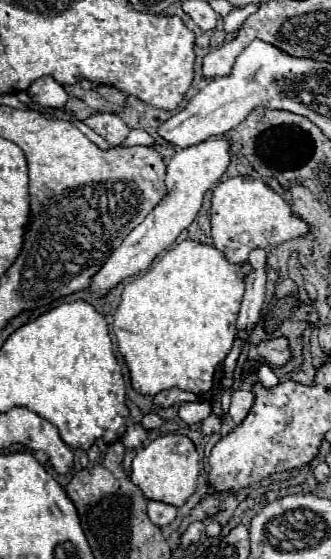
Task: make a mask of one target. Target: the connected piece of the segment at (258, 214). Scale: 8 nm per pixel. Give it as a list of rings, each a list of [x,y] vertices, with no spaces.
[[[235,176],[227,182],[217,184],[213,192],[211,228],[215,248],[221,250],[231,264],[243,266],[253,248],[279,246],[283,242],[307,234],[311,226],[303,218],[295,216],[291,204],[283,200],[275,190],[271,190],[261,178]]]

